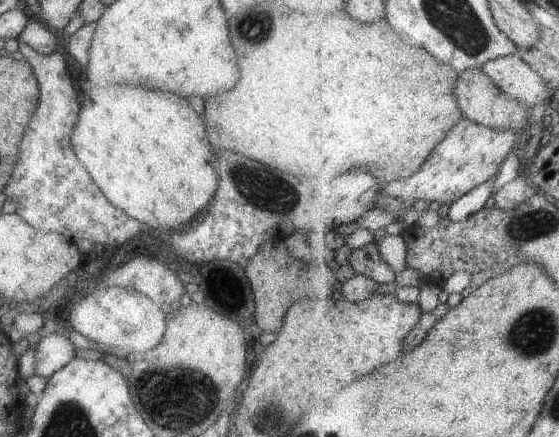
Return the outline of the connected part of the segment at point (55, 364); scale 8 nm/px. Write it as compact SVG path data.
M47 333L35 341L35 375L49 378L75 357L73 344L64 335Z

